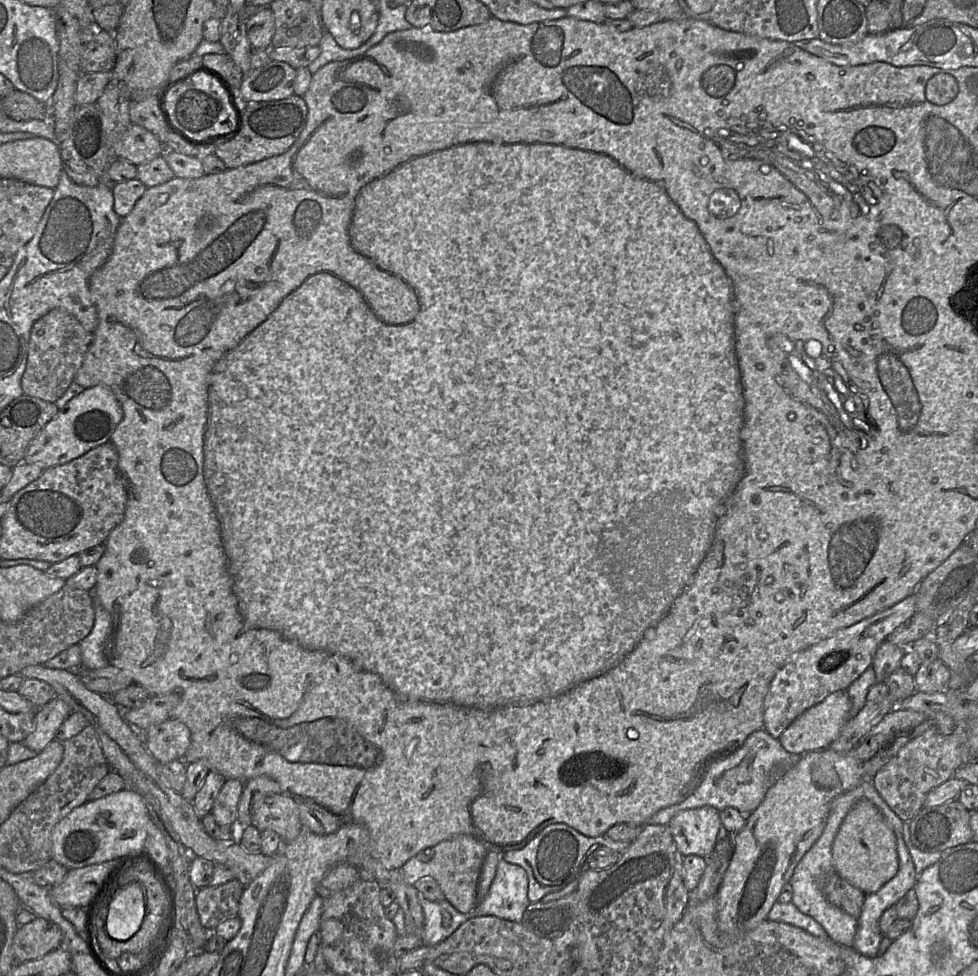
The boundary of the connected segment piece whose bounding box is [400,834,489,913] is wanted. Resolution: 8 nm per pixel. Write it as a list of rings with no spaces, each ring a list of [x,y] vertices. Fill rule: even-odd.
[[[458,835],[419,852],[401,867],[400,872],[403,880],[412,886],[423,878],[433,878],[438,882],[445,900],[457,911],[468,913],[477,906],[478,881],[488,851],[479,838]]]

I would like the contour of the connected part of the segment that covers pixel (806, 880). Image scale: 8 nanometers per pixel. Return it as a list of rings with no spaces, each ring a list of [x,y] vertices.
[[[865,779],[858,786],[840,794],[832,801],[829,816],[821,836],[799,861],[789,881],[793,889],[791,902],[802,913],[817,921],[833,942],[845,947],[853,947],[853,941],[858,926],[858,919],[849,915],[842,909],[832,905],[826,900],[825,896],[821,892],[821,877],[826,877],[826,875],[836,872],[832,857],[833,841],[844,818],[852,806],[860,800],[870,801],[883,815],[888,826],[890,827],[890,824],[894,825],[895,836],[901,836],[900,833],[902,833],[903,820],[894,813],[894,811],[880,796],[873,785],[872,780]]]

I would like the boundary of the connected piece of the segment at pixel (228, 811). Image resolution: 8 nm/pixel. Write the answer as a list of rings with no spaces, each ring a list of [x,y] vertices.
[[[228,779],[214,802],[212,813],[219,825],[236,826],[238,805],[244,788],[239,779]]]

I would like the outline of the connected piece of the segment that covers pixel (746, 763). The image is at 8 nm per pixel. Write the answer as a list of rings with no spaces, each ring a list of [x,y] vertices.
[[[755,731],[738,749],[713,760],[695,790],[681,803],[659,810],[650,818],[649,825],[668,825],[678,812],[703,806],[711,806],[718,811],[728,807],[735,808],[741,814],[748,816],[758,808],[773,785],[770,779],[773,769],[777,765],[793,767],[800,757],[801,755],[786,751],[780,740],[772,737],[767,731]]]

